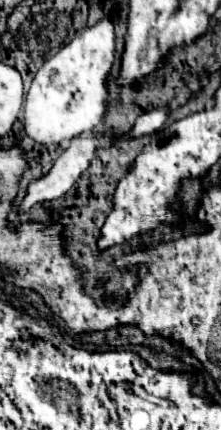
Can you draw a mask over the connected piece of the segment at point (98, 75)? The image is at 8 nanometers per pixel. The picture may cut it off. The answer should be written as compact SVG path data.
M110 19L76 35L36 73L24 105L24 131L36 143L52 145L70 139L70 133L92 131L106 113L106 75L114 63L114 25Z

